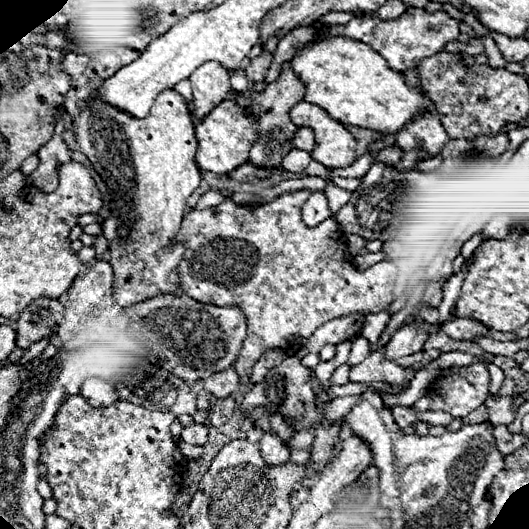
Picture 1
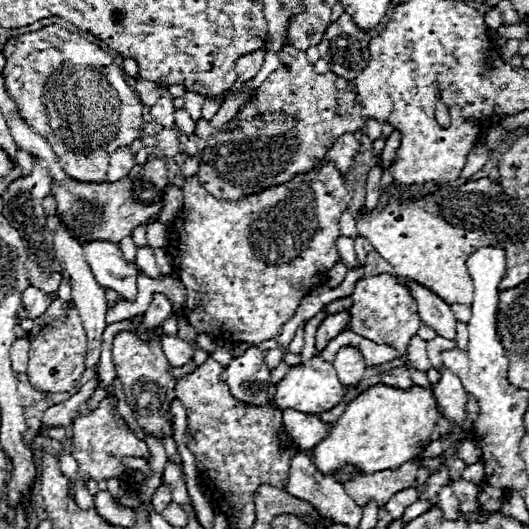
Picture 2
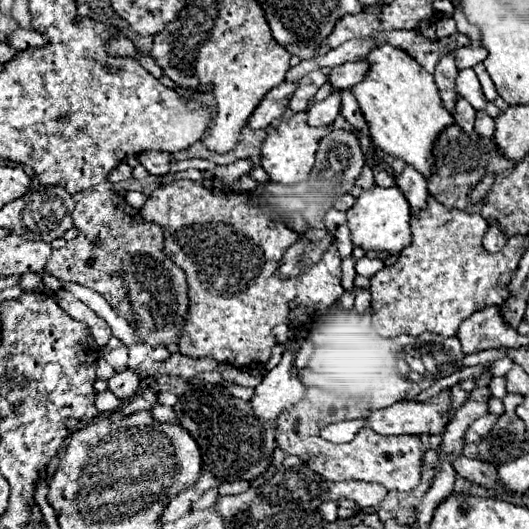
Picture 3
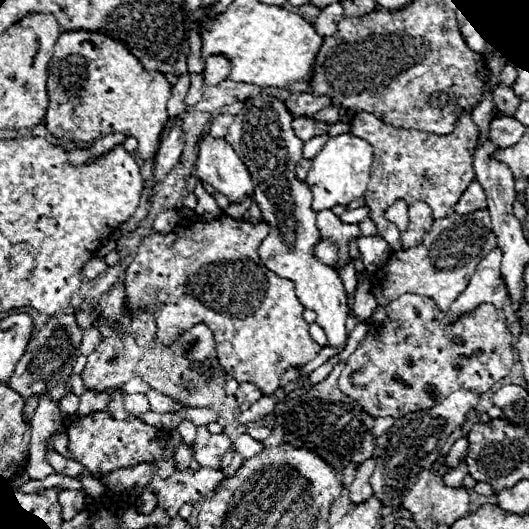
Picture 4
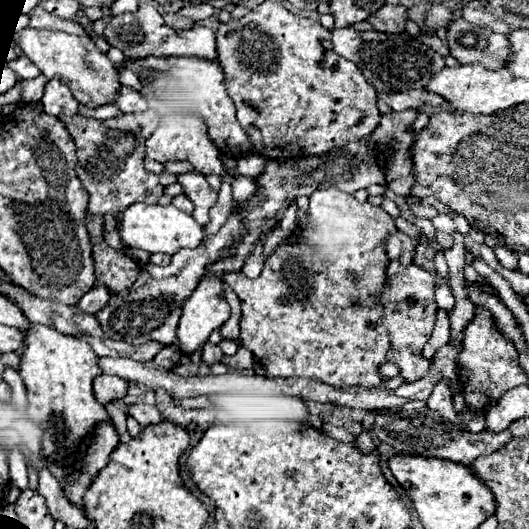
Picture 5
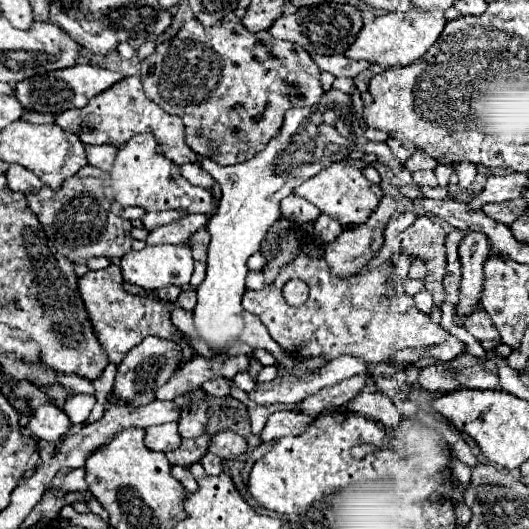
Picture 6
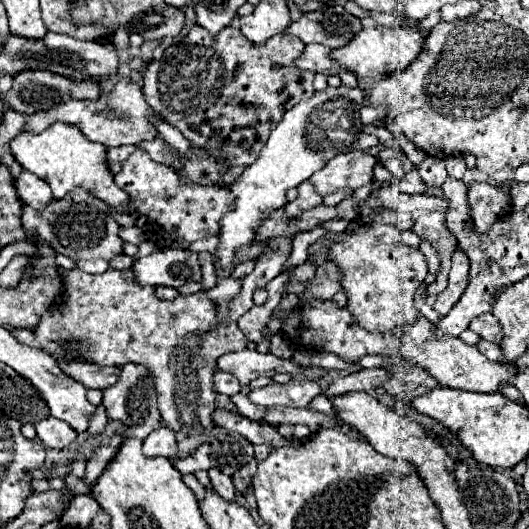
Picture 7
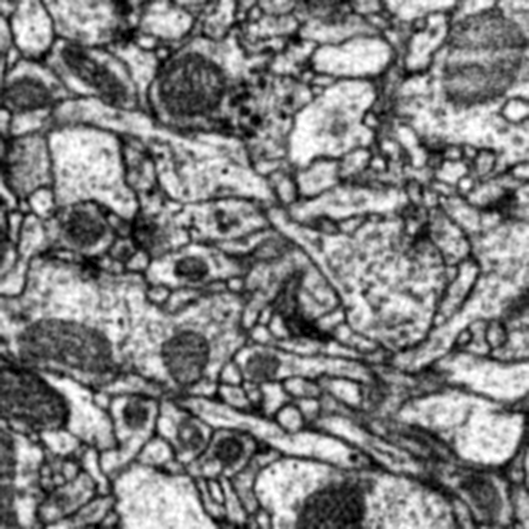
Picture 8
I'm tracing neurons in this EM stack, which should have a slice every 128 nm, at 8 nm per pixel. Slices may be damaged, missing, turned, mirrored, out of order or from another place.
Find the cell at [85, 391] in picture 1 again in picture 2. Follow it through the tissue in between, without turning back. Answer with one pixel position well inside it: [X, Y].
[248, 66]

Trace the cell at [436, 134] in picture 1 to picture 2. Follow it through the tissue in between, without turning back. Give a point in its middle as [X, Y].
[328, 494]

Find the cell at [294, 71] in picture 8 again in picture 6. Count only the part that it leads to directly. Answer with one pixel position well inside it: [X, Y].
[340, 66]

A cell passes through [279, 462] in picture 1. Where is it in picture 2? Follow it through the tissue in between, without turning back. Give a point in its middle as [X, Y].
[121, 163]

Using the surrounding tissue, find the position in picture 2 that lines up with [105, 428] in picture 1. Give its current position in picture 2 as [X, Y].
[224, 40]

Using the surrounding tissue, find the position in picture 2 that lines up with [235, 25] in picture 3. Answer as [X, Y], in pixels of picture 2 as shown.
[506, 263]

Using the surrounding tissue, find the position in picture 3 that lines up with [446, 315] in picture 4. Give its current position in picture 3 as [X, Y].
[386, 408]

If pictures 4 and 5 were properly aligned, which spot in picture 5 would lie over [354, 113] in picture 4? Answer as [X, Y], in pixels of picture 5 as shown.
[91, 235]

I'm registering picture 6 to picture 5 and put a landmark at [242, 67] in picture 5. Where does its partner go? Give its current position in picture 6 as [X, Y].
[178, 85]

